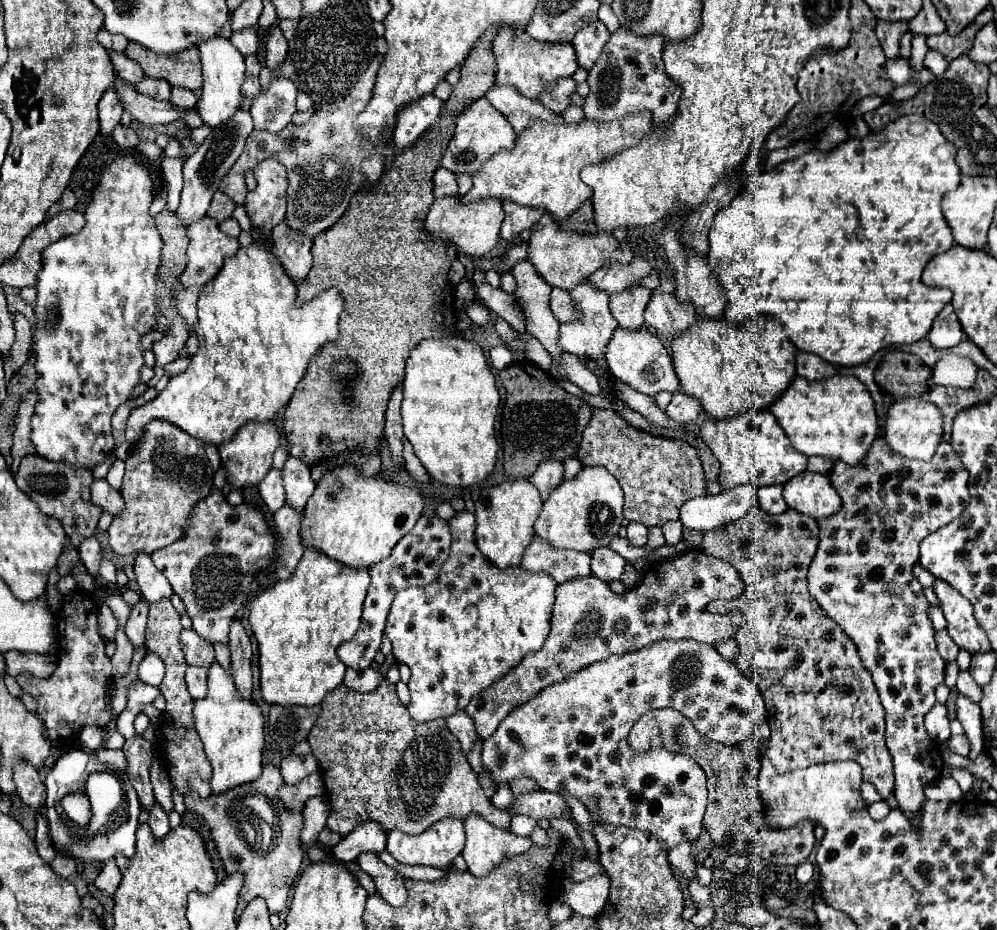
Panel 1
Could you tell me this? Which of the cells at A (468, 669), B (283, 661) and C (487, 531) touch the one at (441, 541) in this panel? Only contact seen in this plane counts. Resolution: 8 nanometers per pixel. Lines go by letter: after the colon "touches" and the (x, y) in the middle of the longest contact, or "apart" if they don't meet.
A: touches (420, 585)
B: touches (359, 624)
C: apart

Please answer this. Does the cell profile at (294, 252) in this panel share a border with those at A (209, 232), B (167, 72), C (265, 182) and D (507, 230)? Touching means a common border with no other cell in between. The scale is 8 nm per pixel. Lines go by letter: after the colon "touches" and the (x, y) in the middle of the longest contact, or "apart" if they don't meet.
A: apart
B: apart
C: touches (274, 227)
D: apart

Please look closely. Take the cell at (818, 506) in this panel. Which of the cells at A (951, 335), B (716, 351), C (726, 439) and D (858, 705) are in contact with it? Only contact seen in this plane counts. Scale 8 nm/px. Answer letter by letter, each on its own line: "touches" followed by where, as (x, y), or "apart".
A: apart
B: apart
C: touches (793, 476)
D: touches (803, 513)

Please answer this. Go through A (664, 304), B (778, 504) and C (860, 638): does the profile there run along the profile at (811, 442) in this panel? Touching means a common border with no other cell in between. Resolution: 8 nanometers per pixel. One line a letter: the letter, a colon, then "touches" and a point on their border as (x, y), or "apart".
A: apart
B: apart
C: touches (863, 458)

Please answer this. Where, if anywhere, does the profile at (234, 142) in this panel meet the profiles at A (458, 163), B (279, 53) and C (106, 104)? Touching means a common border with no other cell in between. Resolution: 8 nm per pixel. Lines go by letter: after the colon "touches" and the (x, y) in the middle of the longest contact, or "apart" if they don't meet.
A: apart
B: apart
C: apart

